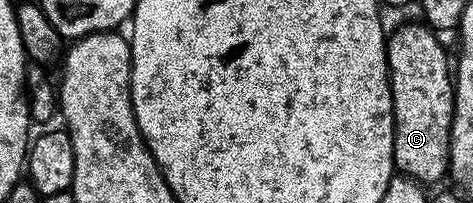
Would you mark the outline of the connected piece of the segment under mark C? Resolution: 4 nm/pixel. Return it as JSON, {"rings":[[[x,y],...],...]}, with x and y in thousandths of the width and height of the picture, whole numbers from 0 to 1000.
{"rings":[[[903,113],[854,118],[827,143],[816,197],[820,419],[829,448],[833,739],[829,798],[844,862],[899,916],[947,867],[947,744],[956,714],[956,586],[964,557],[960,335],[924,163]]]}

